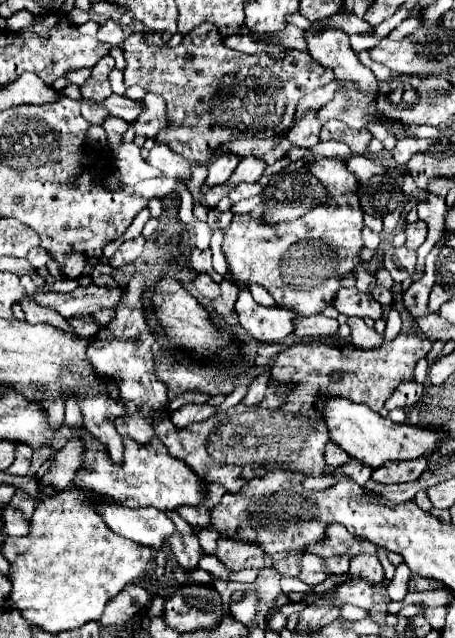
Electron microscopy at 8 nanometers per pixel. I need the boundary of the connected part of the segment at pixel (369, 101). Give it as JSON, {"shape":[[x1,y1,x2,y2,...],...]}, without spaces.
{"shape":[[308,29,308,31,304,31,304,35,306,35,306,41,308,41,310,55,320,65,324,65,324,69,332,69,332,73,338,79,338,95,330,103,326,103,320,109,320,113,318,113,322,123,326,123,328,119,340,119,340,121,344,121,346,125,350,125,354,129,368,129,368,121,374,117,374,119,382,119,384,121,384,125,386,125,386,129,390,131,392,137,396,137,396,139,408,137,408,131,404,129,402,121,390,119,390,117,386,117,384,113,378,111,376,101,378,101,380,83,374,77,374,73,360,63,360,59,356,57,356,53,350,47,350,39,348,39,346,33,342,33,338,29,326,29,326,31,318,33,318,35,312,35,310,29]]}

